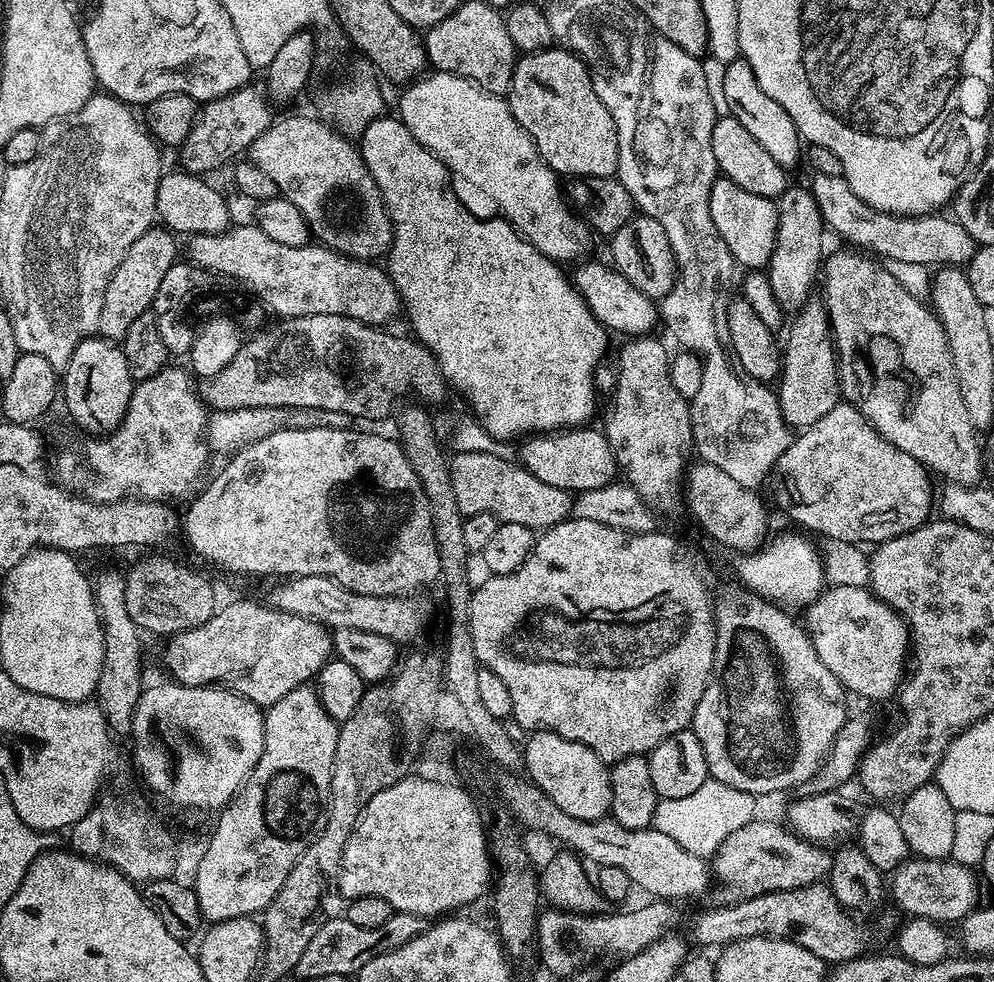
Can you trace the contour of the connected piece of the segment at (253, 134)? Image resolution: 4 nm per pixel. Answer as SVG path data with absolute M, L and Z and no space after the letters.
M249 82L222 98L207 101L197 111L196 120L178 149L179 167L193 174L208 174L204 172L222 167L227 160L235 161L241 154L247 153L252 143L272 125L274 113L271 106L265 89L261 85L259 88L256 82Z

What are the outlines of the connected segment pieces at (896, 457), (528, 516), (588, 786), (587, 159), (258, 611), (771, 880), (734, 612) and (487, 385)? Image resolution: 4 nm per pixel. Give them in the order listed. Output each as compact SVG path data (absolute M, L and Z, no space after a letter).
M839 402L828 414L824 414L822 418L819 418L813 425L803 429L803 431L793 439L789 448L782 454L782 458L778 458L778 462L772 467L770 473L772 500L794 523L801 524L801 526L796 526L799 526L801 529L809 528L809 530L804 530L807 530L809 533L817 532L818 535L824 536L823 538L827 538L828 540L841 540L847 544L861 544L864 546L875 546L881 544L884 540L898 538L898 534L906 534L918 526L929 523L930 517L933 515L931 512L934 512L934 488L932 492L931 479L933 480L933 477L923 464L920 464L914 458L910 458L910 454L898 450L890 442L886 442L886 438L882 438L882 434L878 434L878 430L874 430L874 426L868 419L866 419L854 405L847 402Z
M456 452L453 457L450 460L450 467L454 498L458 498L458 510L466 518L485 512L505 524L521 524L533 530L543 530L552 528L572 516L573 493L562 490L558 486L550 486L542 482L542 478L534 478L534 474L530 474L527 468L516 460L498 458L496 454L474 454L473 452Z
M536 730L522 744L522 768L528 771L527 779L541 788L558 810L566 810L572 818L602 820L609 815L612 806L610 768L590 746L562 738L562 734Z
M564 46L523 53L514 66L506 99L514 118L527 130L553 172L564 178L617 175L616 123L594 90L588 65L577 53Z
M236 600L233 604L221 603L216 612L202 626L185 632L177 632L171 637L164 652L164 664L173 681L188 688L219 686L237 692L242 698L261 706L286 698L290 690L305 687L322 666L333 655L333 637L324 625L310 618L298 618L277 608L269 608L267 603L256 600Z
M757 818L734 830L712 858L712 872L721 882L723 903L736 903L762 893L804 888L829 875L833 855L827 849L802 839L783 823L762 820Z
M747 590L739 591L728 592L721 600L719 597L715 601L716 649L712 655L712 679L708 681L706 690L694 710L690 730L698 738L698 742L702 742L702 754L706 754L706 766L711 779L722 782L726 786L734 786L734 790L742 790L757 798L763 798L767 792L784 792L787 788L798 787L799 784L800 787L807 785L808 781L820 771L824 759L832 749L838 730L842 730L850 712L849 709L844 709L844 699L846 699L844 687L838 682L838 678L834 678L834 674L830 674L830 670L826 670L826 666L822 666L822 658L818 658L807 631L797 621L796 625L788 617L791 615L781 605L774 604Z
M391 115L379 116L366 126L364 132L359 133L358 147L360 157L370 170L374 182L384 199L388 216L392 220L392 246L386 253L386 271L388 277L400 295L403 311L408 312L408 320L412 323L415 339L426 345L434 354L438 366L442 370L444 379L453 389L456 388L464 395L466 403L472 407L471 415L480 421L482 427L497 440L515 441L515 436L527 438L533 434L558 432L565 428L579 428L587 425L588 420L596 412L596 367L608 348L609 333L594 318L594 314L586 306L584 299L578 294L575 284L566 275L557 261L544 256L531 242L524 239L507 220L479 220L462 201L456 197L452 189L454 183L448 168L430 150L426 150L406 130L406 126L399 118L390 118Z

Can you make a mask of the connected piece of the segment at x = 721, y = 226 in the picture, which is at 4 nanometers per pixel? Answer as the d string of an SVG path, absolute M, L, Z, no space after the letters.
M717 178L710 190L710 218L714 218L714 226L718 226L718 234L722 234L722 242L726 242L737 265L741 264L744 270L767 269L778 231L776 200L750 194L750 190L742 190L734 182Z

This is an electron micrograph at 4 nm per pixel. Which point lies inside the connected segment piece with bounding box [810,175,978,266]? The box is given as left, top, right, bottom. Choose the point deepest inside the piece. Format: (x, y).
(933, 240)

